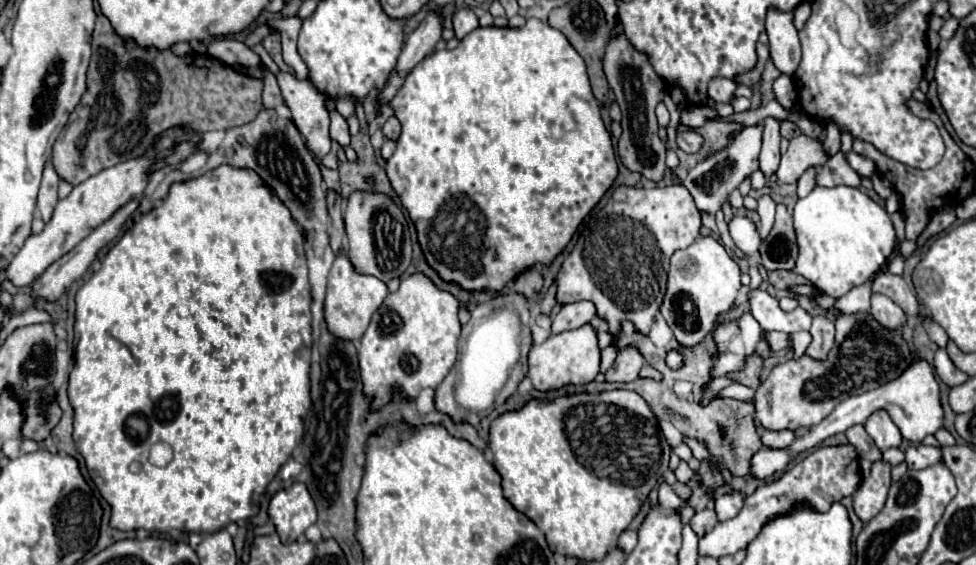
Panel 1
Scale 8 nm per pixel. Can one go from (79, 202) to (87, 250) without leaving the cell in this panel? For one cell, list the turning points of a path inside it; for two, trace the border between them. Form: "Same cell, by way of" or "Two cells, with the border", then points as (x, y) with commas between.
Two cells, with the border (61, 259), (64, 255), (72, 252), (72, 249), (75, 249), (76, 245), (80, 244), (80, 241), (83, 241), (96, 227), (102, 225), (110, 217)

